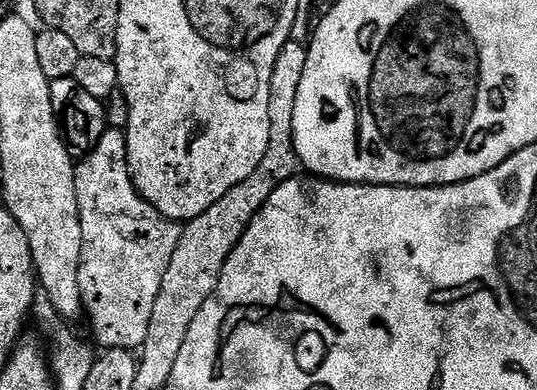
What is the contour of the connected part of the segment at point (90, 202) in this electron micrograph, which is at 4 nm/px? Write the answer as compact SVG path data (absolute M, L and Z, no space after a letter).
M106 127L97 144L80 157L76 165L75 190L79 198L79 222L83 226L83 254L79 262L79 294L84 315L89 316L93 327L92 339L101 348L140 349L147 338L147 326L151 326L151 309L159 298L159 286L163 286L163 274L171 266L171 254L179 246L182 225L169 220L155 206L151 206L137 192L129 173L127 146L122 129Z

